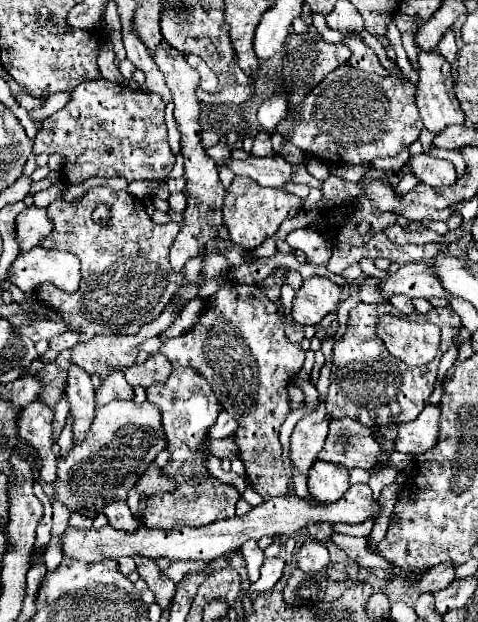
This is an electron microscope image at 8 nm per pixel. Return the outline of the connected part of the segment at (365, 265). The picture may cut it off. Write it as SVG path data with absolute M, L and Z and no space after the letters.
M363 258L359 262L360 268L364 275L367 277L377 277L380 279L384 279L388 277L389 272L387 270L379 270L374 265L374 260L370 260L370 258Z

